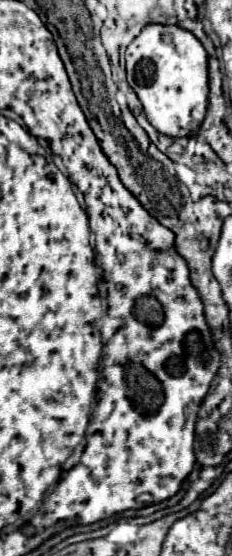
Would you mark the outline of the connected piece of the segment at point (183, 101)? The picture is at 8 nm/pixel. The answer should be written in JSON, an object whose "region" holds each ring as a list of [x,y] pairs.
{"region":[[[149,24],[129,44],[127,54],[127,82],[139,96],[145,116],[151,126],[171,138],[191,137],[207,112],[209,76],[207,52],[203,44],[179,26]]]}

